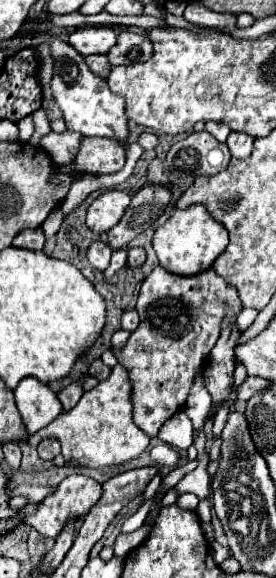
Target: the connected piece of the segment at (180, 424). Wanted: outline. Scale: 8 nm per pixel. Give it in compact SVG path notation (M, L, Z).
M185 411L173 415L159 431L157 435L161 441L177 447L177 449L187 449L193 443L193 425Z

